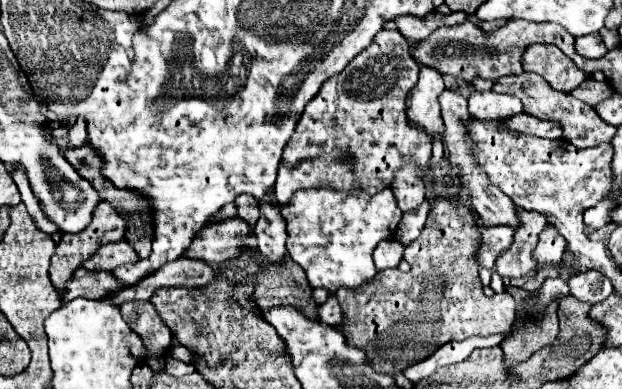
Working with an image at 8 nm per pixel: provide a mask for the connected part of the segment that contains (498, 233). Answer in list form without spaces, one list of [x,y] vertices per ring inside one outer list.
[[[481,226],[477,230],[481,234],[481,246],[477,250],[477,264],[479,268],[493,268],[499,252],[509,248],[509,244],[513,242],[515,230],[507,226],[495,226],[495,228]]]

